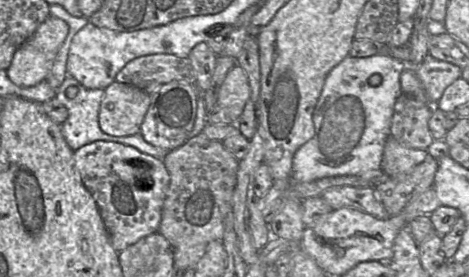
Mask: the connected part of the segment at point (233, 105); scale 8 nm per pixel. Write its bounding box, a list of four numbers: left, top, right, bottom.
[217,65,251,123]

